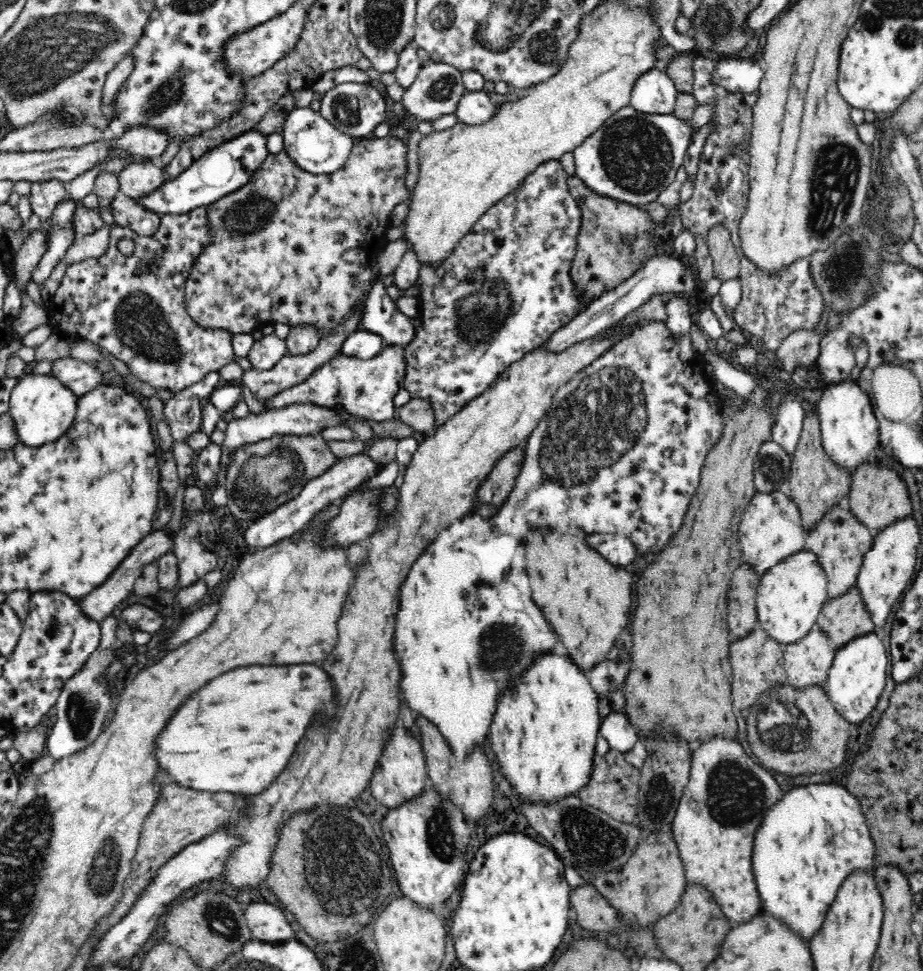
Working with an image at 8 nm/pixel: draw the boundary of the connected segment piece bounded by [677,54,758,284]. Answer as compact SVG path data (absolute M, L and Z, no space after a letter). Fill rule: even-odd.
M700 54L693 60L693 95L699 104L716 101L715 114L712 122L717 122L717 133L712 133L706 138L706 144L700 156L698 172L694 182L691 198L681 202L677 208L683 230L687 230L695 240L695 256L697 282L700 284L700 248L704 246L704 235L716 223L720 223L732 233L732 241L736 251L741 254L742 243L738 230L742 215L745 213L749 196L748 166L750 157L748 148L753 128L753 108L758 102L758 90L749 93L728 92L721 86L716 86L711 81L714 59L711 55Z

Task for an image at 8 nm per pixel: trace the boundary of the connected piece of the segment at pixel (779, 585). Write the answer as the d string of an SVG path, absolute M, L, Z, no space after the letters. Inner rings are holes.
M802 549L764 571L756 591L758 625L780 644L793 643L816 624L828 598L827 576L818 563L818 555Z

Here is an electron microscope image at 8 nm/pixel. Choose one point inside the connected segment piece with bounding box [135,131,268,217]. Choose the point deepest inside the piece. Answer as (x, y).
(224, 169)

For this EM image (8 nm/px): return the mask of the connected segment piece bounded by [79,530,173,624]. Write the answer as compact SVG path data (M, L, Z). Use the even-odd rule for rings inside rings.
M166 530L157 531L156 533L151 533L149 536L146 536L134 547L134 550L124 560L122 560L118 565L118 568L114 570L113 574L110 575L110 578L106 580L104 584L95 588L90 595L79 600L79 606L81 606L82 610L81 615L85 616L88 620L93 620L100 624L106 616L112 614L118 603L130 596L134 583L142 574L143 568L148 563L154 562L161 556L172 552L172 546L173 542L170 541Z

